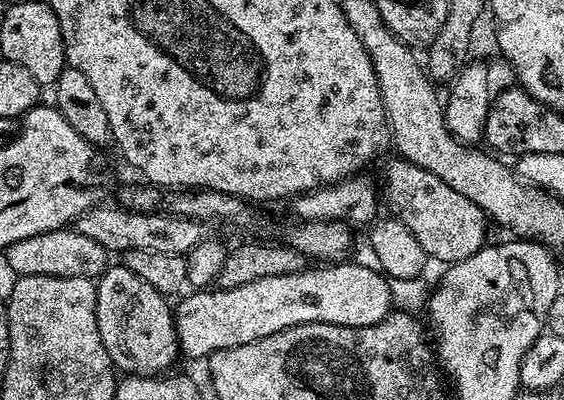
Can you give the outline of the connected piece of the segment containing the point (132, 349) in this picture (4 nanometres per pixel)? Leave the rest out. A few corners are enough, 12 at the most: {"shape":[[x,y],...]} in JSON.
{"shape":[[124,264],[97,281],[102,350],[125,375],[180,358],[171,303]]}

